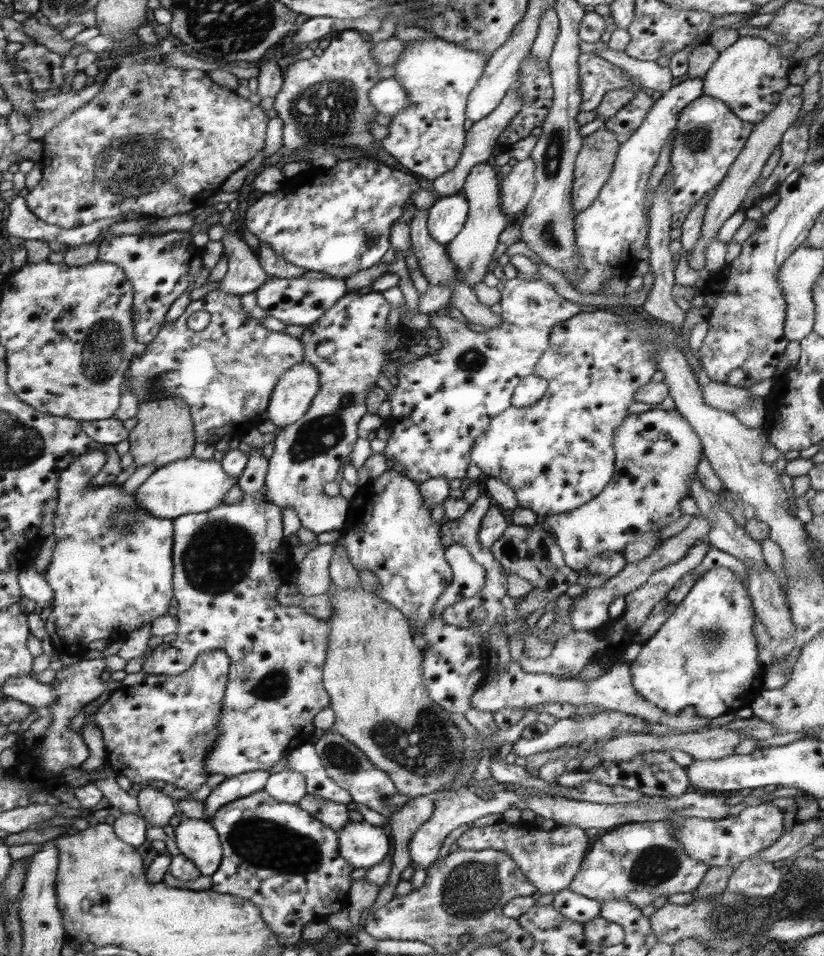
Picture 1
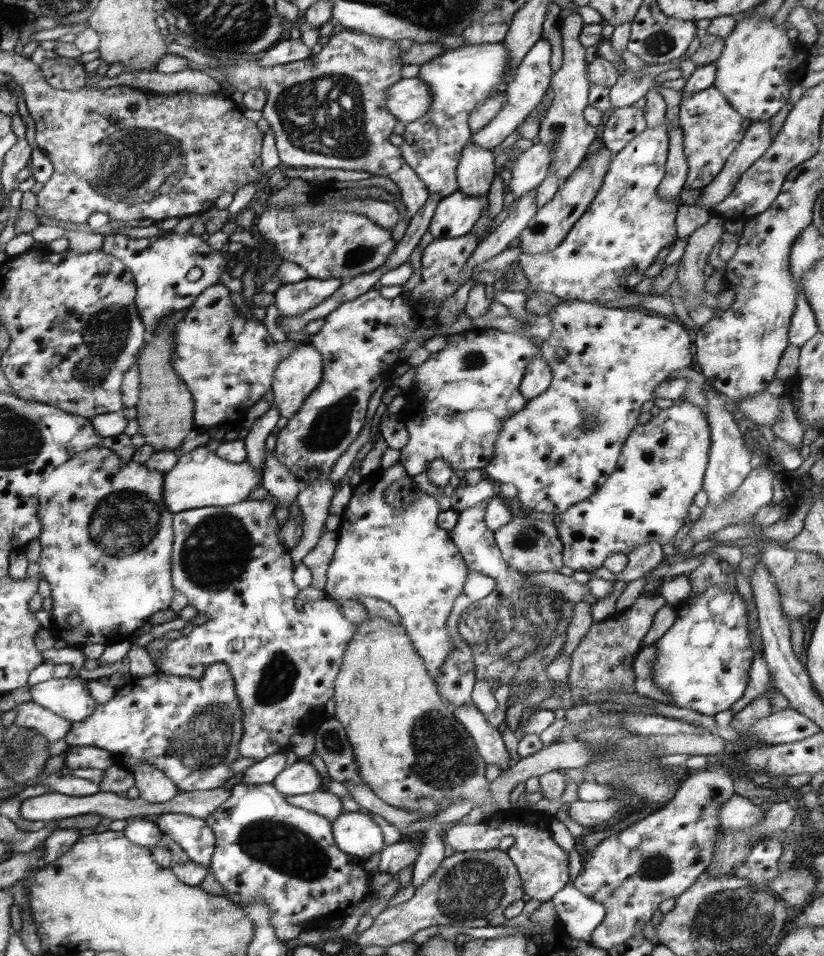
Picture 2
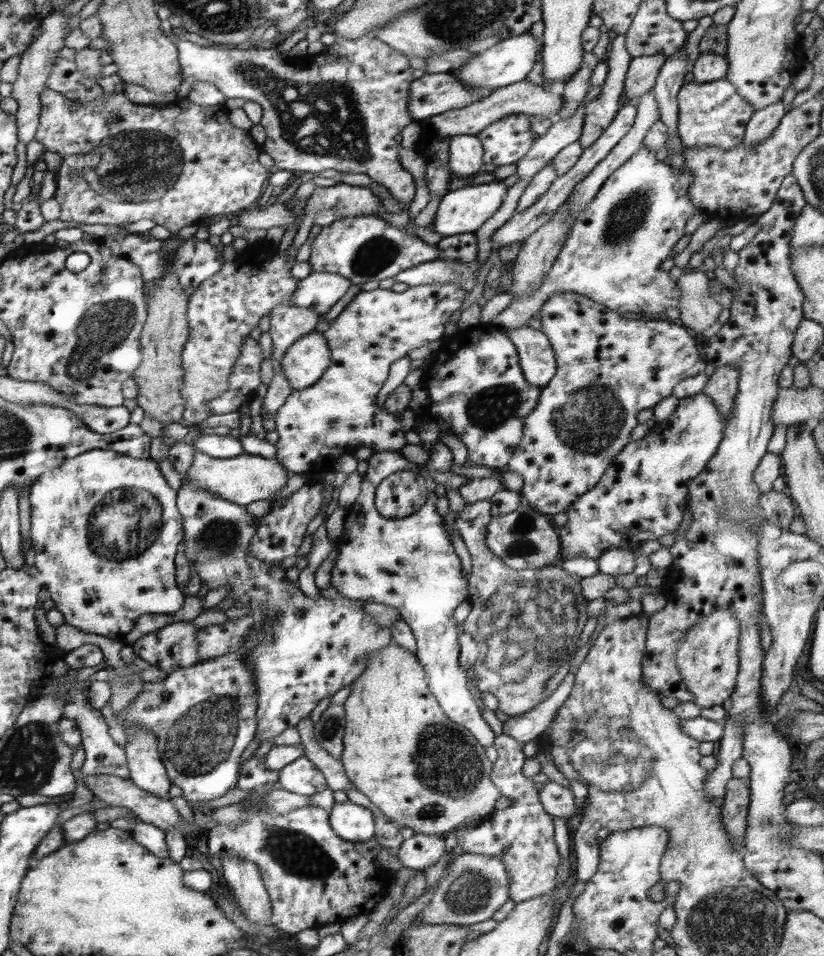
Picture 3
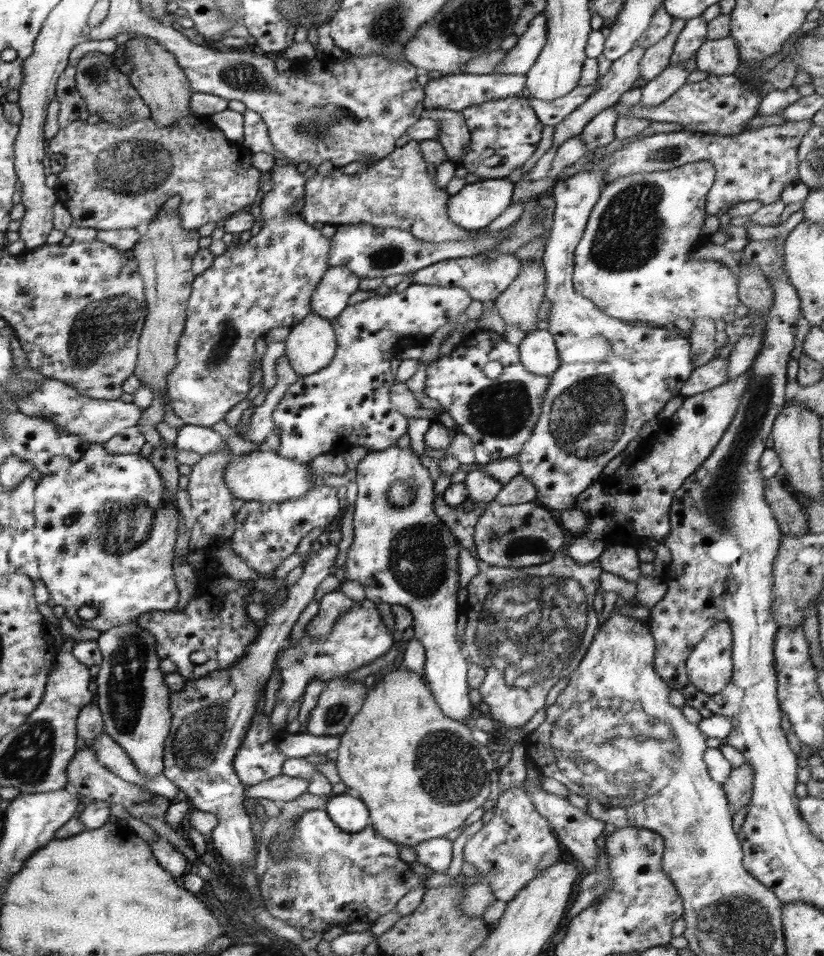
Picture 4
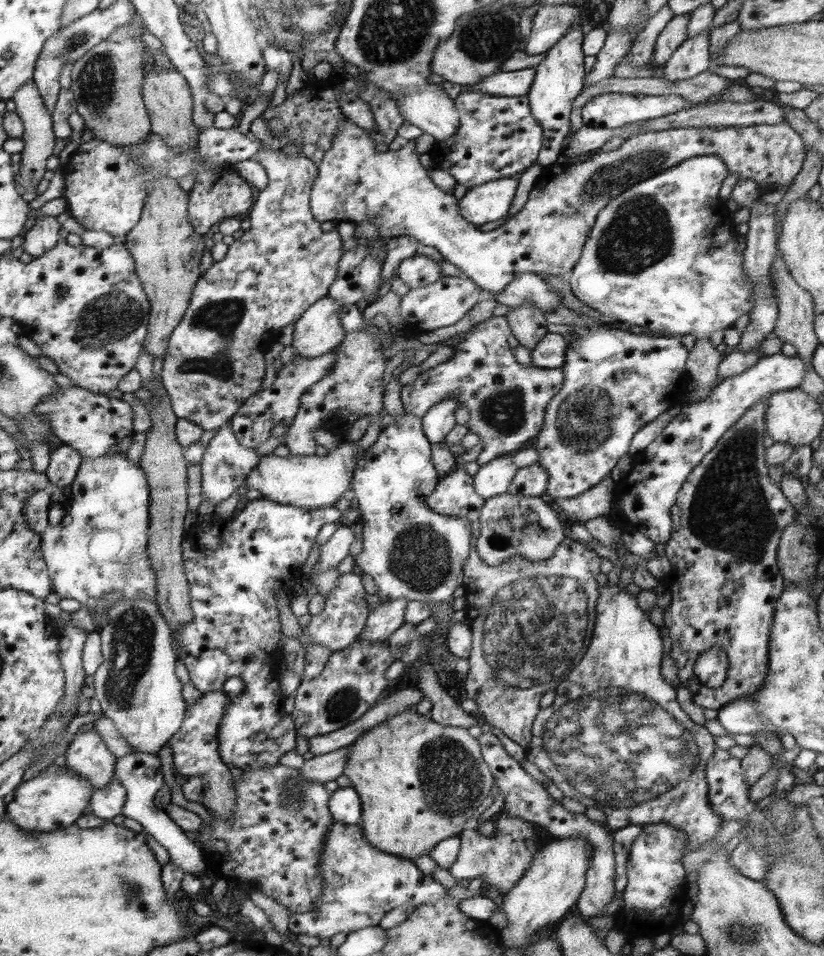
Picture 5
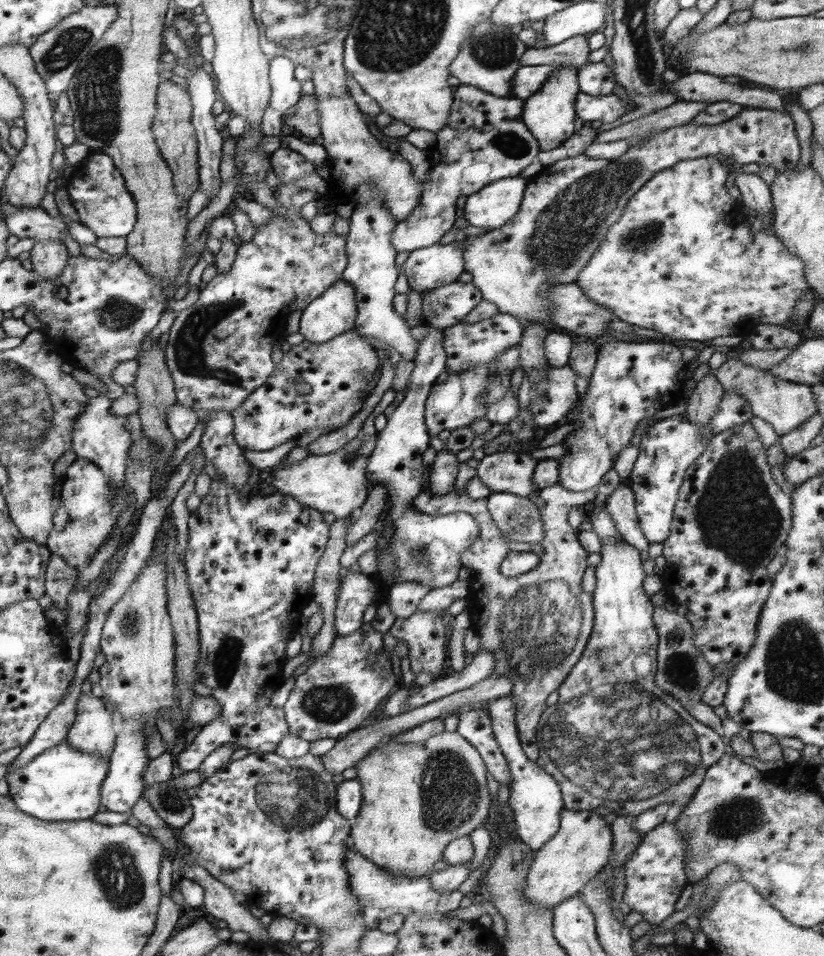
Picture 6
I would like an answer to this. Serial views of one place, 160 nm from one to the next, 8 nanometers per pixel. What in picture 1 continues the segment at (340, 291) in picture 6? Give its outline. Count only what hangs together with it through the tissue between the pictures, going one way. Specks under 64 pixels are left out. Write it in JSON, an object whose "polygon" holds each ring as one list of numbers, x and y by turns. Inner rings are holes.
{"polygon":[[303,359,286,371,276,383,265,410,265,418,281,430,296,424,308,412,318,391,318,371,311,362]]}

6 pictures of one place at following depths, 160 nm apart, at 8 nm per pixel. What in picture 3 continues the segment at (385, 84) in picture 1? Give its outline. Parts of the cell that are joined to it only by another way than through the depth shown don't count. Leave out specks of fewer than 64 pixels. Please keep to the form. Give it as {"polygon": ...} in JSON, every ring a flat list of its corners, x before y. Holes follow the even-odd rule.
{"polygon":[[449,72,426,73,411,82,407,108,413,120,427,121,430,117,474,104,490,94,490,90,474,90,464,86]]}

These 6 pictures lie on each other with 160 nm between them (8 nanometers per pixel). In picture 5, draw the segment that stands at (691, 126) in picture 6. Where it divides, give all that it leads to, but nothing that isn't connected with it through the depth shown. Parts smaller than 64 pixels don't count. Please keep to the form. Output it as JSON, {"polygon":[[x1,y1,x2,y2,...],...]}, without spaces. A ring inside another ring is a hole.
{"polygon":[[346,121,337,128,331,148,324,153,323,161,318,164,309,204,314,219,327,227,333,227,339,222,356,225,370,222,374,224,374,228,378,228,385,240,410,237,426,246,433,246,443,256,443,260,459,268,462,275,473,280,485,294,492,295,502,292,519,274,525,272,567,278,580,260,584,243,589,230,594,227,598,212,615,196,639,181,656,176,690,158,714,155,726,163,729,174,738,174,739,180,754,180,759,188,763,184,769,184,768,192,773,192,793,182,802,168,805,149,802,136,786,121,745,127,673,128,640,132,636,136,625,138,616,150,598,151,582,162,559,161,543,167,541,177,534,184,522,209,496,230,482,232,477,226,464,220,459,211,458,199,442,191,426,175,426,168,418,159,420,154,415,151,415,140,405,141,398,150,380,152,376,150,375,142,363,128,352,121]]}

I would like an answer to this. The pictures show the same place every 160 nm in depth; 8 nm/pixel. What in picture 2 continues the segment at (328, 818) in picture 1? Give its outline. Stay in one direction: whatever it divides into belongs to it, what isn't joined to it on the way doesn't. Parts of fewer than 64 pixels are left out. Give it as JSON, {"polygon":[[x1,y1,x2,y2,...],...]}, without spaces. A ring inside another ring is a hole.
{"polygon":[[318,790,312,794,298,796,286,795,285,799,298,808,321,814,322,816,329,818,331,821,338,818,340,814,346,811,344,807,342,807,340,797,328,793,327,790]]}

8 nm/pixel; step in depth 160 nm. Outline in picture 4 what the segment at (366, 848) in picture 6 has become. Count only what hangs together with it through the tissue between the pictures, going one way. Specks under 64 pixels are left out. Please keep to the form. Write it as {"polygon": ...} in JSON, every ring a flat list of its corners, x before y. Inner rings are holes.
{"polygon":[[400,663,399,667,394,665,388,666,382,673,376,675,376,681,368,691,364,705,358,714,355,714,346,729,346,732,340,736,341,743,336,749,338,754,336,766,340,780,347,786,347,790,355,793,360,800,368,807,371,827,386,840,390,840,404,846,413,847,421,842,434,838,445,837,446,834,454,832,456,828,460,828,464,824,464,820,480,808,486,802,492,802,495,796,495,781,498,779,499,770,496,763,496,755,488,746,484,746,472,737,472,729,467,724,448,718,438,707,434,695,428,688,426,682,420,678,417,672,412,672,410,668,406,668,404,663]]}

